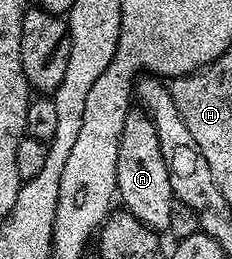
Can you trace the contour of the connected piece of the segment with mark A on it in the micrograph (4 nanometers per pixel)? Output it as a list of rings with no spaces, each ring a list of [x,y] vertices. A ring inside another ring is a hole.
[[[134,107],[121,118],[120,132],[116,137],[116,156],[117,196],[126,204],[123,205],[125,212],[136,215],[140,223],[144,223],[152,230],[169,230],[172,203],[175,200],[174,192],[168,179],[164,155],[160,155],[160,139],[156,137],[156,127],[149,112]]]

